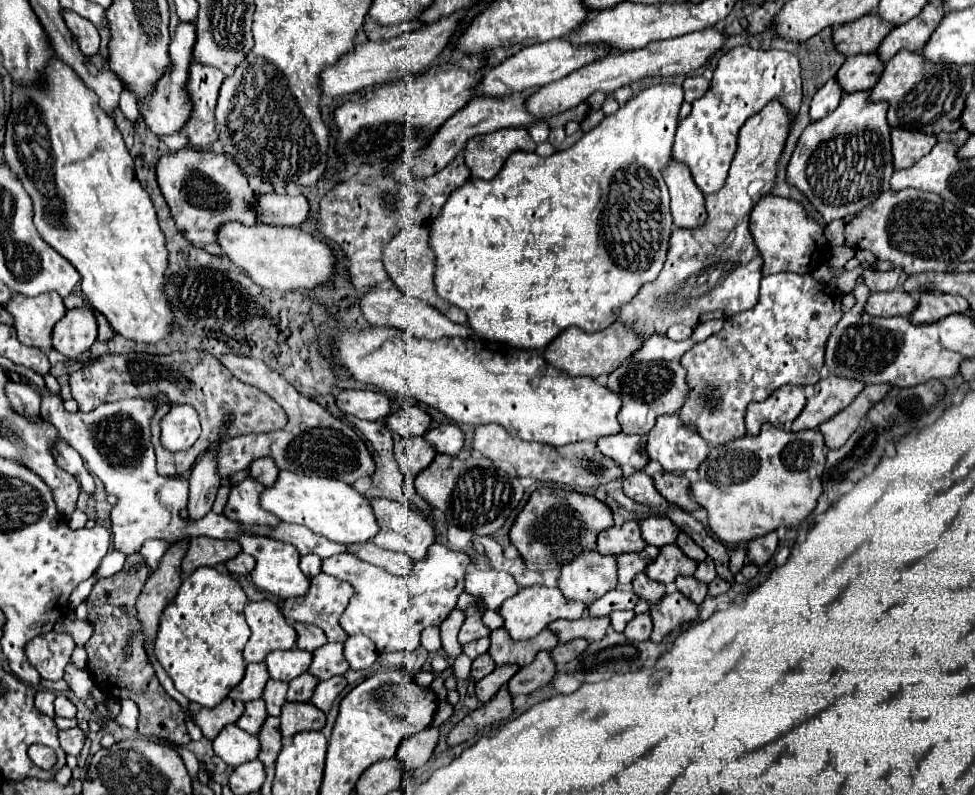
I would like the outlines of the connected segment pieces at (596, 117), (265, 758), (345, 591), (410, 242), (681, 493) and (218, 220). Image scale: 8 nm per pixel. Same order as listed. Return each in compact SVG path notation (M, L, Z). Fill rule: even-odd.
M602 110L595 111L586 116L585 120L581 123L581 130L583 133L592 130L601 120L605 118L605 114Z
M269 716L265 720L265 726L261 726L259 732L259 742L261 742L261 752L259 752L259 760L265 766L271 766L281 750L281 732L279 732L279 718Z
M321 572L317 578L311 580L311 588L309 588L309 592L303 598L289 598L289 600L285 600L285 604L283 604L283 616L287 620L291 618L293 622L317 624L319 628L325 630L329 642L345 642L347 634L339 626L339 618L341 618L345 606L349 604L351 596L353 596L353 586L349 586L349 582Z
M429 226L405 228L397 236L393 236L393 240L383 250L383 262L385 262L385 270L389 272L391 280L395 282L395 286L403 294L421 298L423 302L429 302L431 306L441 310L441 314L445 314L449 320L453 320L457 324L465 324L467 322L465 312L461 308L449 304L447 300L439 298L439 294L435 290L435 284L433 284L433 264L435 264L435 258L433 258L433 250L429 250Z
M657 472L653 474L653 482L657 492L671 504L679 506L681 510L695 510L699 504L695 504L689 496L689 480L681 474L669 474L669 472Z
M191 148L167 154L157 164L157 182L171 208L177 228L195 248L217 244L219 228L225 222L241 222L245 226L257 224L253 210L257 194L249 186L237 164L225 154Z

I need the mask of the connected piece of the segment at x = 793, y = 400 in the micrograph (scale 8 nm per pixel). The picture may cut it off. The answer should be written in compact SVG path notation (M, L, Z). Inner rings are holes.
M783 386L775 390L763 402L751 402L747 406L745 426L747 434L759 434L763 422L771 422L775 426L783 426L785 422L793 422L801 410L805 408L805 390L801 386Z

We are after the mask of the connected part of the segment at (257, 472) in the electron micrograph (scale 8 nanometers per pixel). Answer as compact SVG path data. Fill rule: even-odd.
M257 458L251 464L251 476L261 484L265 484L267 488L273 486L273 482L277 480L277 474L279 474L279 468L273 462L273 458Z

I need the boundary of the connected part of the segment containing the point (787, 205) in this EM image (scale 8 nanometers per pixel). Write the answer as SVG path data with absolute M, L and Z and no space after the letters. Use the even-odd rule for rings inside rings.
M763 196L751 212L751 234L763 258L763 276L793 272L793 274L809 274L819 264L827 260L827 238L823 226L819 226L809 212L793 200L781 196ZM817 230L819 230L819 256L817 256Z

